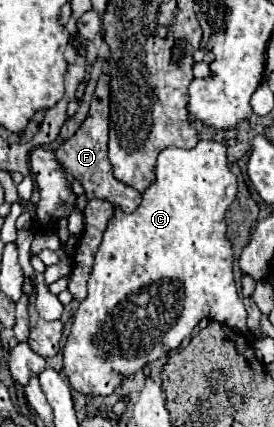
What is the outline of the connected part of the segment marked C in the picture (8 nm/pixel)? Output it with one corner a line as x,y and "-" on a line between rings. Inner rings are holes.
201,140
191,150
165,148
157,158
155,174
157,174
155,184
151,184
143,192
143,202
139,204
139,208
135,212
125,214
125,212
119,212
119,208
115,208
115,216
109,220
109,226
105,230
99,252
95,254
93,272
91,272
91,278
89,278
89,284
87,284
89,294
81,302
79,310
73,316
73,326
71,326
71,332
69,332
65,348
63,348
63,372
69,378
71,388
85,394
85,396
109,396
109,394
113,394
123,378
131,378
139,368
145,368
149,362
165,356
173,348
179,348
185,342
185,338
189,340
193,328
199,324
201,318
219,320
221,324
227,324
229,328
233,328
235,332
241,332
241,334
245,334
249,330
247,328
247,312
245,312
245,306
239,300
239,294
237,294
237,288
235,288
231,242
225,236
225,228
227,228
225,226
225,212
227,212
227,208
231,206
231,202
235,200
235,194
237,194
237,176
233,174
231,164
227,160
227,146
223,142
215,142
215,140

